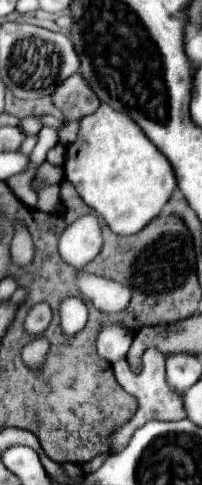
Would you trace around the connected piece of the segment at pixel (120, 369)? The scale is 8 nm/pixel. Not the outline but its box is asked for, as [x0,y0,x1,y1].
[110,348,184,453]

